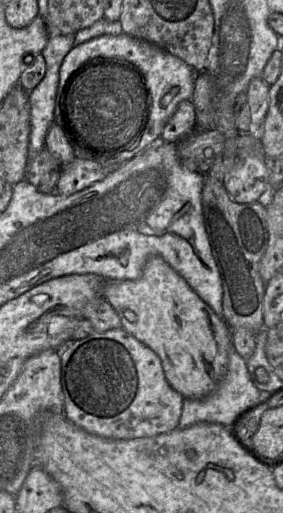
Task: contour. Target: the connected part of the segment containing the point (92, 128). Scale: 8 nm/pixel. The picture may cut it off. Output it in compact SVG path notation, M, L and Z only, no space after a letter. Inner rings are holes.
M125 33L103 35L75 45L65 56L59 71L54 123L62 128L75 157L104 162L124 152L142 152L161 140L161 133L178 105L191 100L195 69L166 50Z

